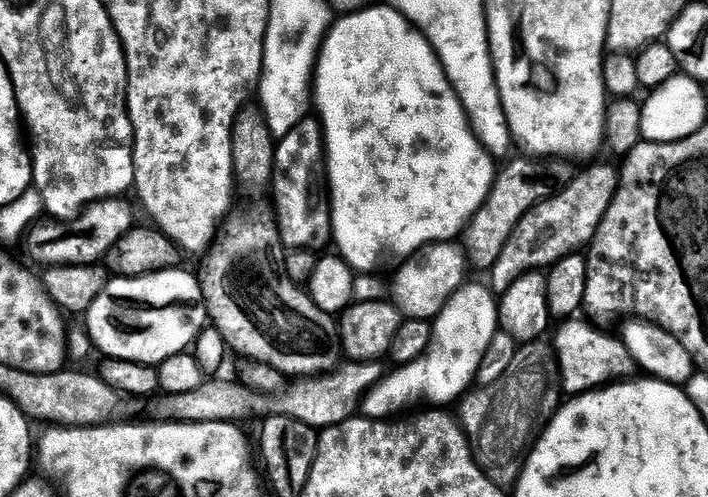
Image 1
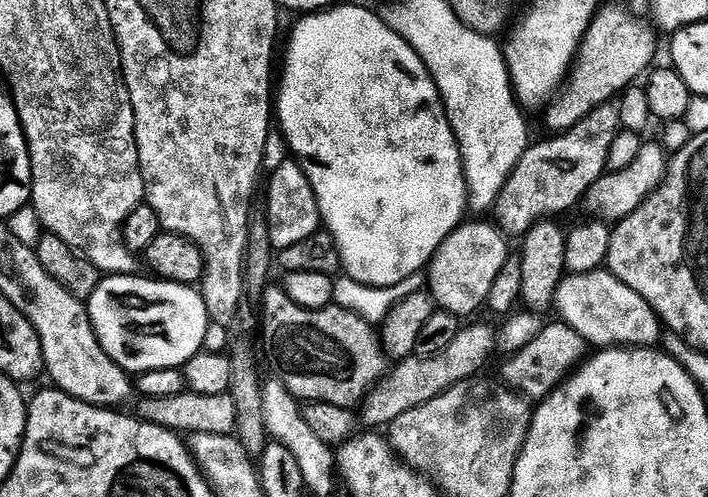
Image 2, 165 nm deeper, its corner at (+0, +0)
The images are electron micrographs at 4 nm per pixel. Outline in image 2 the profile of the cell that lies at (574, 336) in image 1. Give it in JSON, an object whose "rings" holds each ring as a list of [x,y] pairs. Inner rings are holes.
{"rings":[[[545,323],[544,329],[532,338],[525,348],[516,355],[509,355],[503,361],[505,362],[503,383],[532,402],[544,400],[552,391],[559,388],[585,363],[584,351],[589,351],[590,348],[588,341],[582,338],[582,334],[575,332],[569,324],[555,323]]]}

